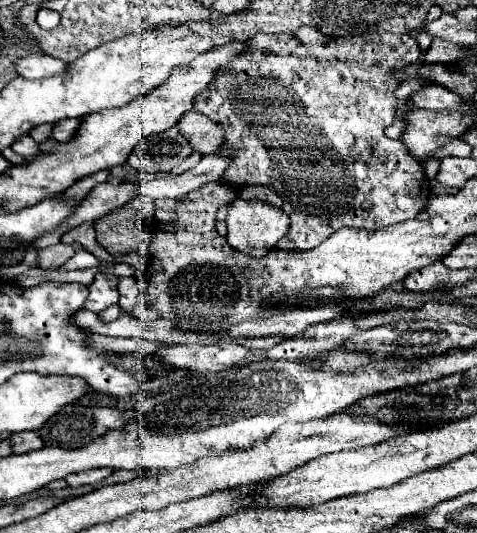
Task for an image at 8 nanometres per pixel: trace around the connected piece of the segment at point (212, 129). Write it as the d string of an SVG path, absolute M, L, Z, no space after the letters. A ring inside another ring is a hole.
M195 110L183 114L183 118L179 120L179 130L189 140L191 148L201 154L217 152L225 144L225 130L217 122Z

